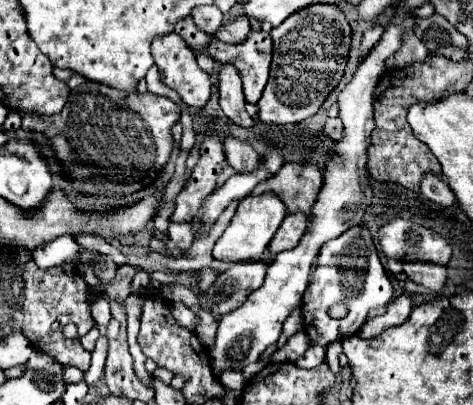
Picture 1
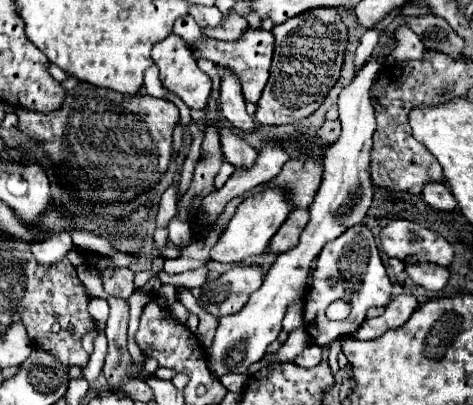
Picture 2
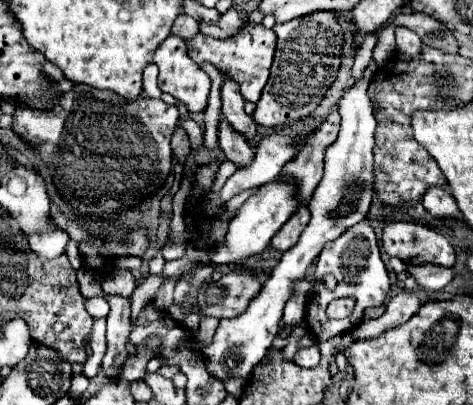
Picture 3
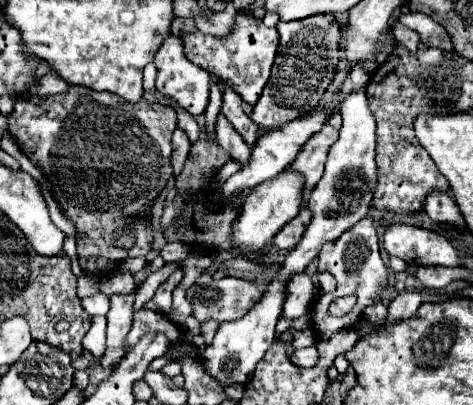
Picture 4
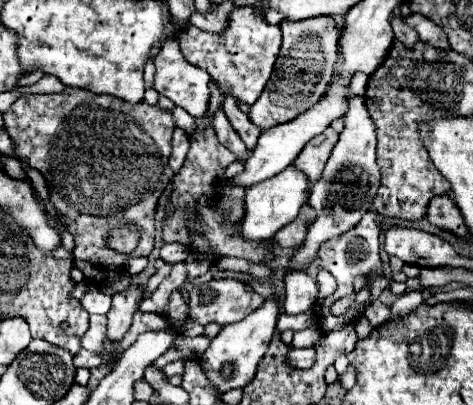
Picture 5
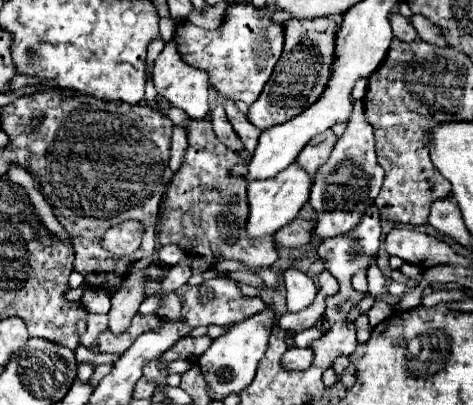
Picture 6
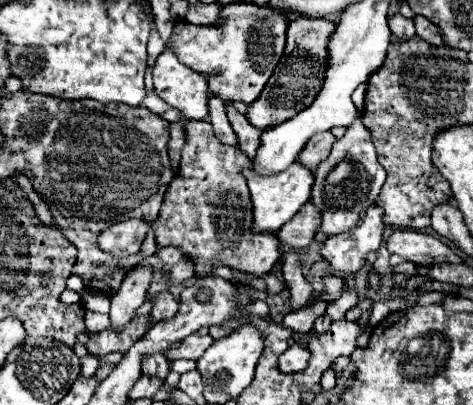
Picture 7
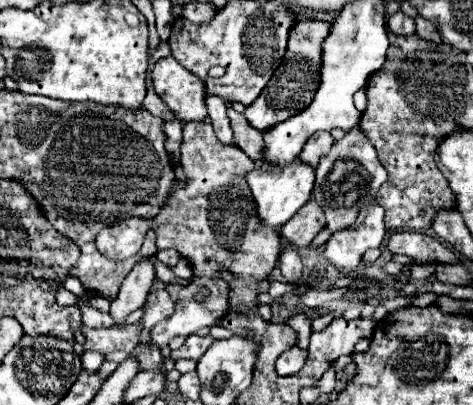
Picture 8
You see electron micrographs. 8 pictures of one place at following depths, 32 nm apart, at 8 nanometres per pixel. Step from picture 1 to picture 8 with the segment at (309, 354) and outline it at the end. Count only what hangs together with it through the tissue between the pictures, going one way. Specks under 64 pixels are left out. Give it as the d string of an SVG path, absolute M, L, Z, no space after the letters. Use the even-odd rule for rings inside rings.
M294 344L288 352L284 352L284 354L278 358L278 362L276 362L276 372L280 372L282 376L296 374L296 372L300 372L300 368L304 368L306 358L308 358L308 352Z

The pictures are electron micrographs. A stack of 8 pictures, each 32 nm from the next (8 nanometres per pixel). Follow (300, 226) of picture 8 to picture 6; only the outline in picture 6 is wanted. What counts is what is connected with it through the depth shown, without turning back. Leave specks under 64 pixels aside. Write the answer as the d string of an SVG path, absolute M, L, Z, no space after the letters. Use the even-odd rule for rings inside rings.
M304 204L300 214L296 216L296 220L292 220L284 228L280 228L280 232L276 232L274 242L284 248L300 248L300 246L308 244L310 230L314 224L316 224L316 212L310 204Z

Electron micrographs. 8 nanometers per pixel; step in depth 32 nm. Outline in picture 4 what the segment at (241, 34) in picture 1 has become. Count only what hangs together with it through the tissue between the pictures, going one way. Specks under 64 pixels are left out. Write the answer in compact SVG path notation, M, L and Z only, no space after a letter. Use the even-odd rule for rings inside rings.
M230 2L226 6L226 10L216 12L216 16L212 20L208 20L204 16L194 16L194 22L200 32L222 38L222 36L228 36L228 32L232 32L232 28L236 26L236 16L238 16L238 8Z

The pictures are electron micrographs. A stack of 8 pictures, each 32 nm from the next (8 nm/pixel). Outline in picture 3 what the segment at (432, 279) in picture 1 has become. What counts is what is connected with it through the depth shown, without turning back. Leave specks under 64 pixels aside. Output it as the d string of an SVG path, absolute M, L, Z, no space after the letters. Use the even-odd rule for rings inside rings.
M434 264L410 266L408 274L424 290L442 290L454 278L454 270L452 268L440 268L440 266L434 266Z

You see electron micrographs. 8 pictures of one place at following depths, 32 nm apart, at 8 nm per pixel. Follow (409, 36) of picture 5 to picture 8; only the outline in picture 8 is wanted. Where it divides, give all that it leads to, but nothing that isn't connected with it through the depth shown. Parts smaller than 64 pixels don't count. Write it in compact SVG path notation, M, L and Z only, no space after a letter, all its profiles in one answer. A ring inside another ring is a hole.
M396 12L396 14L388 16L388 28L396 36L412 36L414 34L414 20L404 16L402 12Z

